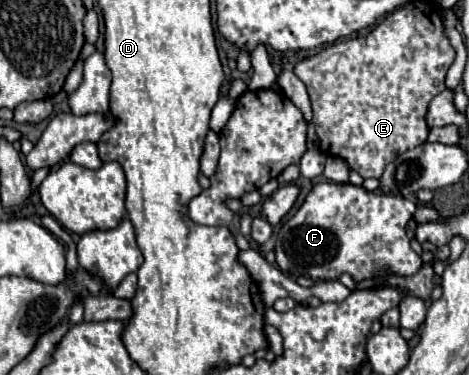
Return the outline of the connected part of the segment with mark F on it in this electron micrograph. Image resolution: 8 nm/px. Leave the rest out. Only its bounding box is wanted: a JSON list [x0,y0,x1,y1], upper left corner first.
[277,185,423,281]

